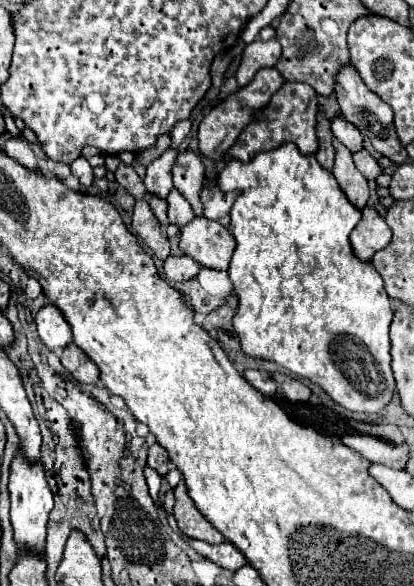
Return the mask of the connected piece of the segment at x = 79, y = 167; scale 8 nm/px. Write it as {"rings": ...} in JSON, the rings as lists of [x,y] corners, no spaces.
{"rings":[[[83,156],[79,160],[71,162],[71,172],[81,180],[83,186],[91,186],[91,182],[93,182],[93,168],[89,166],[89,162]]]}

